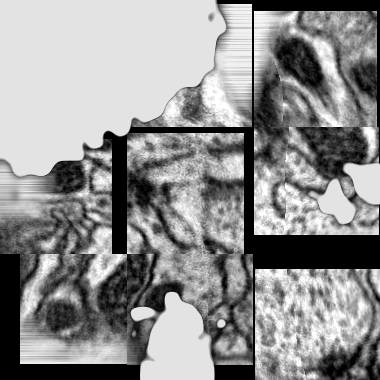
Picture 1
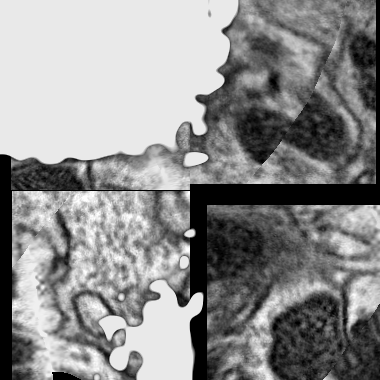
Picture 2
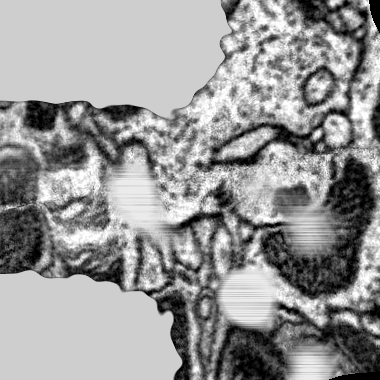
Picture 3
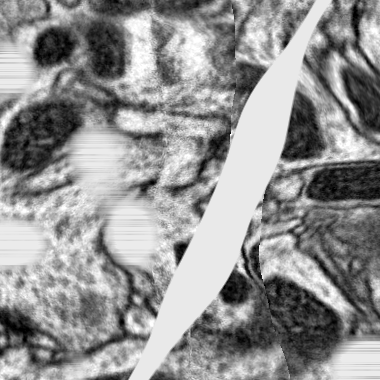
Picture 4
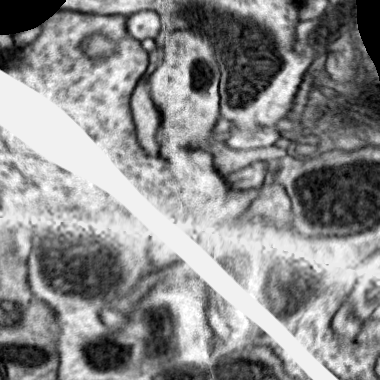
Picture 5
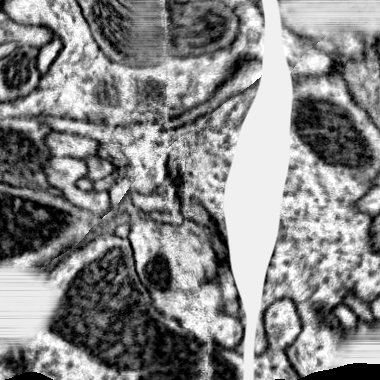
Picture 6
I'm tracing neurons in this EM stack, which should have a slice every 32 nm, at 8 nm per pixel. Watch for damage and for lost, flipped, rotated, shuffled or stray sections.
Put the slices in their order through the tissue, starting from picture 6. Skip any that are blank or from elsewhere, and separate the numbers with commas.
6, 2, 3, 5, 4, 1

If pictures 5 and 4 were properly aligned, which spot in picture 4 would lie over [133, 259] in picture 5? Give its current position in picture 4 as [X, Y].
[97, 118]

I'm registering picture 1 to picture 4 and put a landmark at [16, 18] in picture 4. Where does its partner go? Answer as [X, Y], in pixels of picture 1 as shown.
[332, 27]

